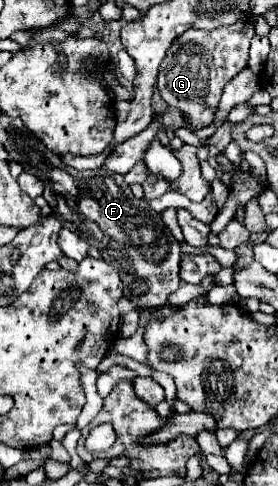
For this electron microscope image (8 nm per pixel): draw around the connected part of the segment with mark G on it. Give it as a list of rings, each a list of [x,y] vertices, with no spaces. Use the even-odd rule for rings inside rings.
[[[238,21],[230,27],[212,31],[188,29],[174,39],[166,59],[160,65],[158,91],[168,107],[182,111],[182,115],[190,119],[190,129],[204,129],[214,123],[224,85],[248,65],[248,47],[252,37],[254,25]]]

